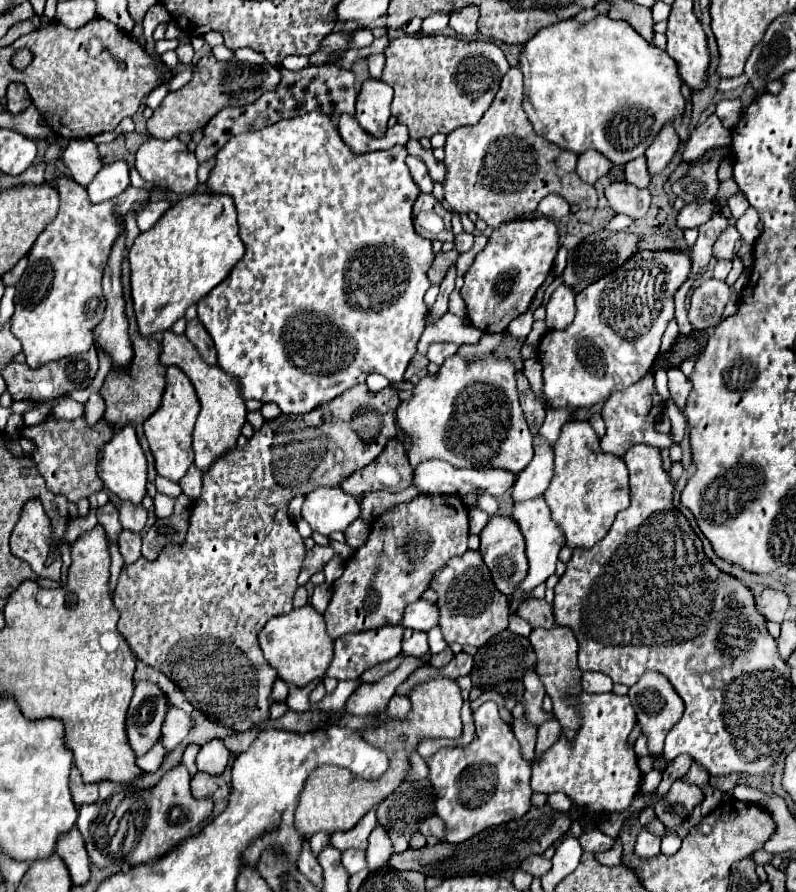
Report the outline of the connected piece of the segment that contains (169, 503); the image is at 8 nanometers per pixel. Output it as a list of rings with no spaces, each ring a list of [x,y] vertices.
[[[156,494],[154,496],[154,514],[156,518],[168,518],[174,510],[174,498],[170,496],[164,496],[164,494]]]

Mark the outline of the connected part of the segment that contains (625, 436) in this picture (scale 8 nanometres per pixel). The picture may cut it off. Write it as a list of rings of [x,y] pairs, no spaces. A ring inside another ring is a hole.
[[[648,372],[644,380],[638,380],[636,384],[632,384],[628,392],[614,392],[602,408],[602,418],[606,422],[606,434],[600,440],[600,448],[616,456],[624,456],[624,452],[628,452],[628,448],[636,444],[648,444],[660,450],[670,448],[673,445],[670,442],[670,435],[656,432],[656,422],[662,414],[662,408],[664,408],[664,402],[658,398],[652,372]]]

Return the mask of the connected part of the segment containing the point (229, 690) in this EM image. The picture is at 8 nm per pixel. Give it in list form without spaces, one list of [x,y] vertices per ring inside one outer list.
[[[358,384],[350,390],[346,390],[344,394],[340,394],[338,398],[330,400],[328,404],[322,404],[320,408],[308,412],[308,414],[300,414],[300,416],[288,416],[288,414],[280,414],[274,420],[268,420],[262,424],[260,430],[254,432],[254,436],[248,440],[246,446],[242,448],[234,448],[232,452],[228,452],[228,456],[222,456],[220,460],[216,460],[216,464],[212,464],[212,468],[208,468],[208,472],[202,474],[202,494],[200,500],[194,502],[192,510],[190,510],[190,528],[186,532],[186,540],[182,544],[166,544],[164,550],[160,552],[160,556],[156,560],[146,560],[140,556],[140,560],[136,560],[136,564],[124,566],[116,584],[116,590],[112,592],[112,600],[114,606],[120,610],[120,620],[118,620],[118,630],[124,634],[128,646],[132,648],[132,652],[148,666],[164,672],[184,694],[186,698],[192,702],[192,706],[196,706],[198,710],[202,710],[204,714],[208,714],[210,720],[216,720],[224,726],[236,726],[236,732],[244,732],[248,728],[252,728],[254,724],[262,722],[268,718],[268,704],[270,704],[270,692],[272,692],[272,684],[278,678],[276,670],[270,668],[270,664],[266,662],[262,648],[258,644],[258,632],[264,628],[264,624],[278,616],[278,614],[288,614],[292,610],[292,596],[298,588],[296,578],[300,574],[302,568],[302,560],[306,554],[304,548],[304,540],[298,534],[294,524],[288,524],[286,518],[286,508],[290,504],[290,500],[294,496],[300,494],[308,494],[310,490],[318,488],[318,486],[338,486],[342,480],[346,480],[350,474],[354,474],[356,470],[368,466],[370,462],[376,460],[376,456],[384,450],[384,446],[388,444],[390,438],[396,438],[396,408],[400,404],[400,398],[396,394],[396,390],[392,386],[380,390],[380,392],[370,392],[366,384]]]

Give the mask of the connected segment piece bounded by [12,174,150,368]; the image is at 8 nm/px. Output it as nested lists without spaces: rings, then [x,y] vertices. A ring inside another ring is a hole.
[[[58,174],[56,186],[58,186],[58,194],[60,194],[58,216],[46,226],[46,230],[34,242],[34,246],[30,250],[28,268],[24,270],[20,282],[16,284],[16,296],[14,296],[16,312],[12,316],[12,332],[20,340],[22,352],[26,356],[26,364],[30,368],[38,368],[38,366],[46,364],[48,360],[58,360],[64,356],[88,352],[88,348],[94,346],[92,332],[94,332],[96,324],[100,324],[100,320],[104,318],[104,308],[106,308],[106,300],[102,294],[102,272],[108,262],[110,248],[122,232],[122,220],[118,218],[118,214],[114,214],[114,208],[118,208],[120,216],[124,218],[130,208],[136,208],[136,212],[138,212],[150,196],[150,192],[130,186],[120,196],[116,196],[116,200],[92,204],[88,200],[86,188],[76,184],[74,180],[68,180],[66,176]],[[48,272],[52,276],[50,292],[48,292]]]

